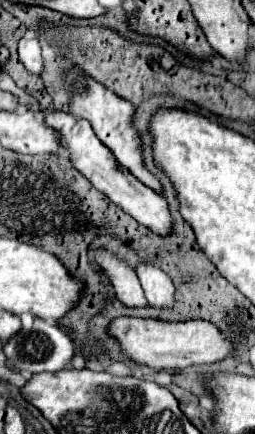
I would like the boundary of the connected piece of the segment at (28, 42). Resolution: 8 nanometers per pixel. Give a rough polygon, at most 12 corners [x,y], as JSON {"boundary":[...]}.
{"boundary":[[34,35],[18,43],[18,55],[30,73],[42,71],[40,43]]}

